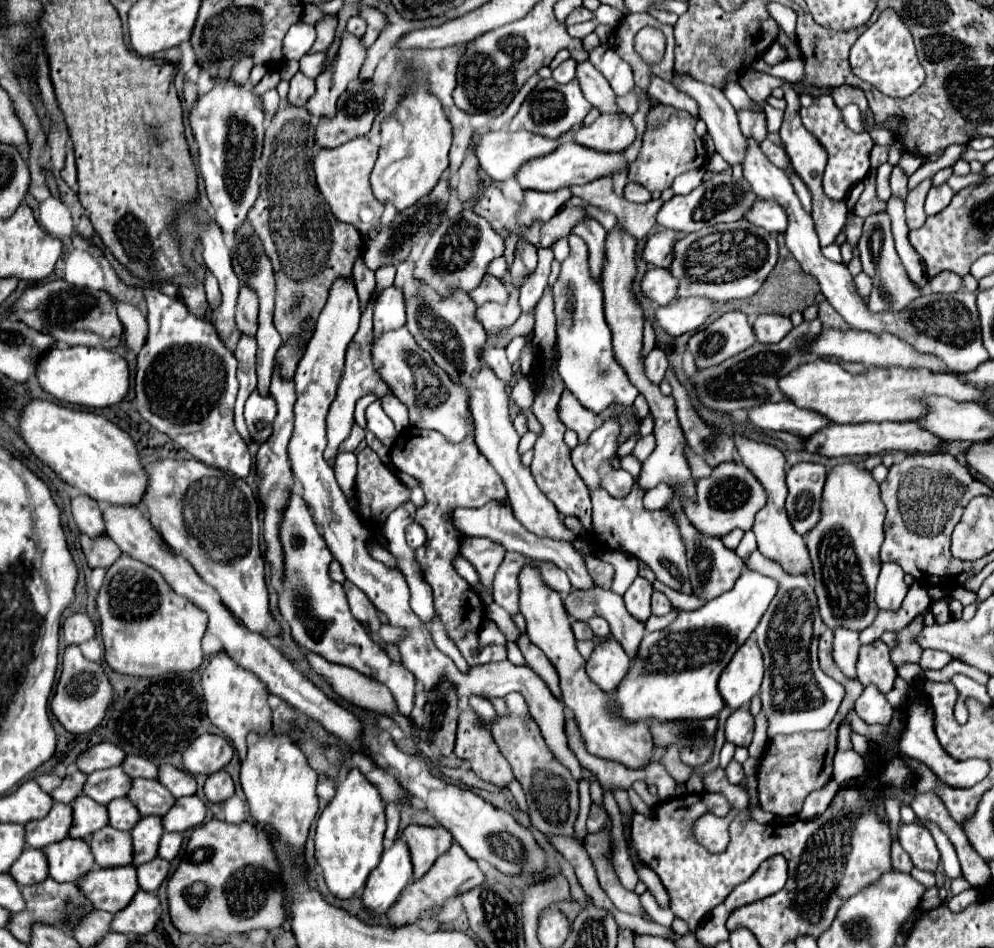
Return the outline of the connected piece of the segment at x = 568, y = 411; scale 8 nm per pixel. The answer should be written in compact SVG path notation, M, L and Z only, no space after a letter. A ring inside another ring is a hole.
M564 388L562 392L562 398L560 398L560 406L558 406L558 416L560 420L566 424L566 428L572 428L576 430L578 434L578 440L580 444L586 442L590 438L590 434L600 428L608 418L612 418L616 412L616 408L608 408L600 414L594 414L592 410L584 408L576 398L574 394L570 394L568 388Z

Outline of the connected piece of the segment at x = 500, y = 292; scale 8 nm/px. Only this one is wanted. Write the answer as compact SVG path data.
M486 274L482 284L470 292L470 298L476 302L476 306L482 306L484 302L506 302L508 300L508 290L500 282L500 278Z

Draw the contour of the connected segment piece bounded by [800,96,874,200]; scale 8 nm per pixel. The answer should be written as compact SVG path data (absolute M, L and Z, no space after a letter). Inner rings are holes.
M830 96L814 98L814 102L816 104L812 104L810 108L800 110L802 122L804 122L806 130L828 152L828 166L824 170L824 180L822 180L824 194L830 196L832 200L842 200L848 194L848 190L854 184L862 182L864 176L868 174L868 170L870 170L870 150L872 150L874 142L872 142L868 132L854 132L842 122L842 114L840 114L840 110L836 108L836 104Z

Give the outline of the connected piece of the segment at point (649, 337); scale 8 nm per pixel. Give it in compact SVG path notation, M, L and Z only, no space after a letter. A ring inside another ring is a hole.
M646 320L646 322L644 322L644 346L642 346L642 356L646 356L654 346L656 346L654 330L652 330L652 324Z

